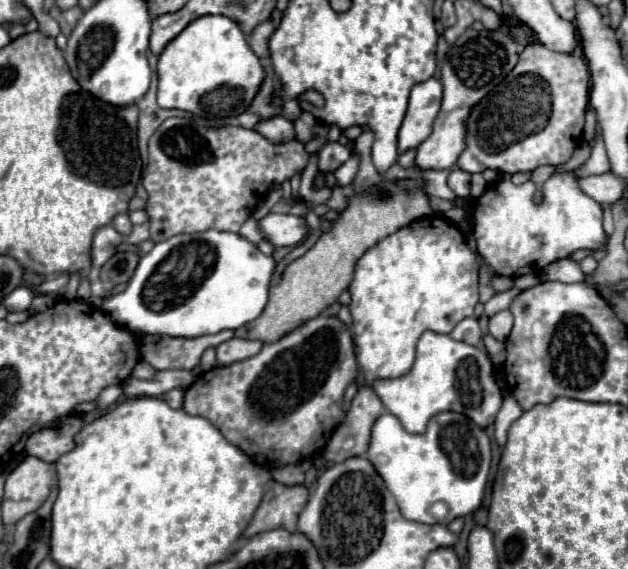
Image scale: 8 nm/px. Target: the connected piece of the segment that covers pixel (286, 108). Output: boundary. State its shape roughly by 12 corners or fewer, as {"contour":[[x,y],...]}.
{"contour":[[297,99],[283,103],[282,114],[295,121],[301,115]]}

